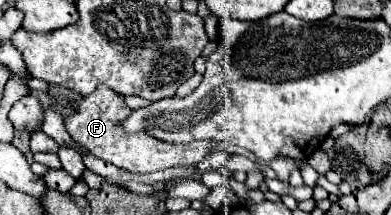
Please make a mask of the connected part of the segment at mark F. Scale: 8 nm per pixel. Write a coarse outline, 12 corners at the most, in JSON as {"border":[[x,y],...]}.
{"border":[[99,84],[65,128],[71,148],[133,174],[191,166],[211,140],[125,132],[131,108]]}

